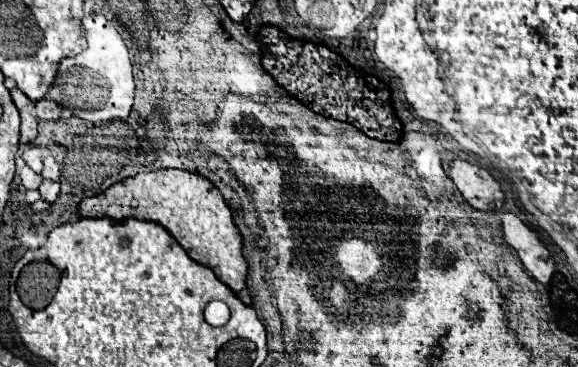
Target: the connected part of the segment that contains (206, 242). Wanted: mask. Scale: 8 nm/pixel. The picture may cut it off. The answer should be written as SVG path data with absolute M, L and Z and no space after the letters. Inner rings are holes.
M182 169L138 173L134 177L128 177L126 181L120 181L118 185L108 187L100 195L80 201L78 213L80 217L134 217L162 225L194 261L210 267L242 303L250 305L250 295L244 283L248 265L242 257L242 237L232 221L230 207L208 179Z

